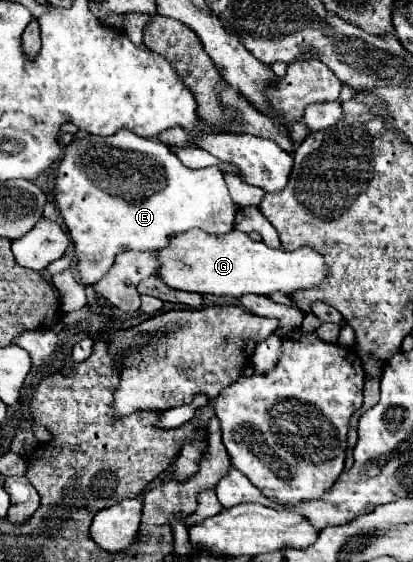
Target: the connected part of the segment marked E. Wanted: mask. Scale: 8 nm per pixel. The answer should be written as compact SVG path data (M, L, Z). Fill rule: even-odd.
M118 130L112 136L78 132L64 148L54 198L68 232L72 228L80 284L84 286L98 282L118 252L156 252L168 246L168 236L190 228L226 234L234 228L236 216L218 166L190 170L166 144L128 130Z

